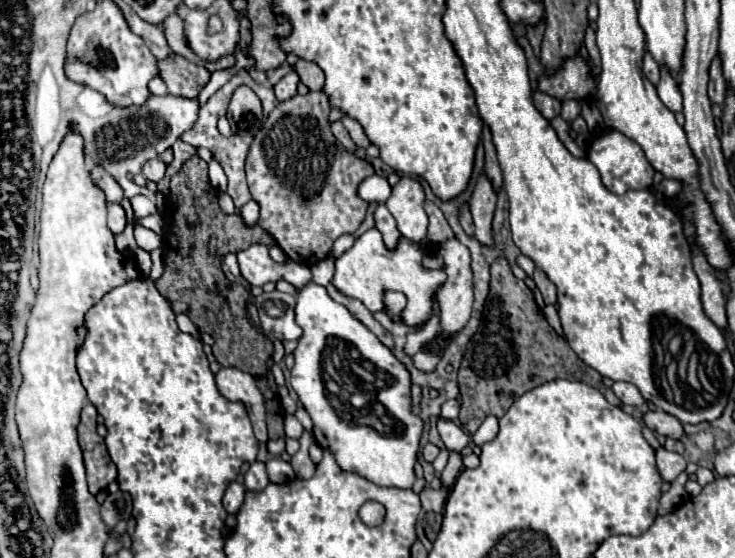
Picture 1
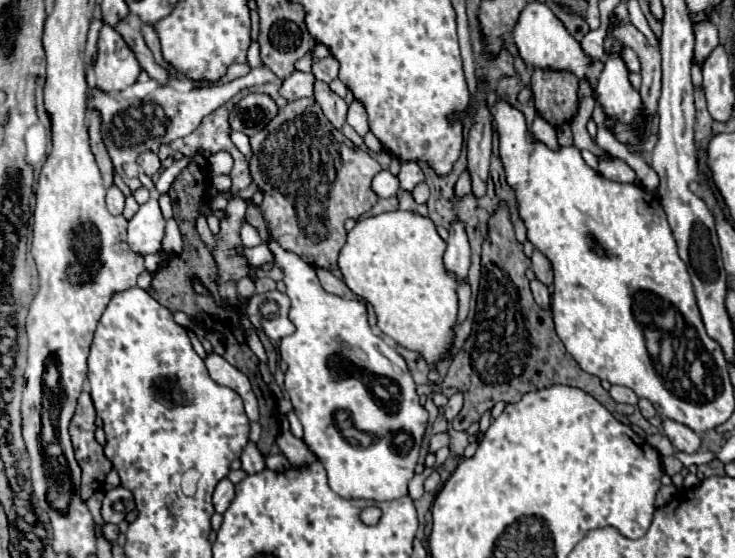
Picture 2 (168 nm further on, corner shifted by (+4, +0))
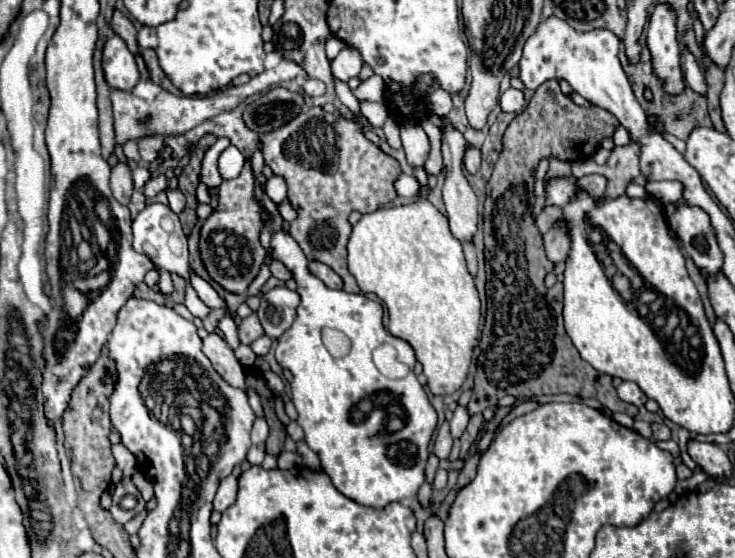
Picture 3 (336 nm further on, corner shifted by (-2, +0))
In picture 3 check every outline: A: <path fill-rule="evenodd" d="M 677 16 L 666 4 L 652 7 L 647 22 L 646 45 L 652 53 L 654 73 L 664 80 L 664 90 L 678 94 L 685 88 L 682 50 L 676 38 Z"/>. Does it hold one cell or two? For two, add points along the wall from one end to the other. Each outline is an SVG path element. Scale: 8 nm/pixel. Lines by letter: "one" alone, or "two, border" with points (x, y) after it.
A: one

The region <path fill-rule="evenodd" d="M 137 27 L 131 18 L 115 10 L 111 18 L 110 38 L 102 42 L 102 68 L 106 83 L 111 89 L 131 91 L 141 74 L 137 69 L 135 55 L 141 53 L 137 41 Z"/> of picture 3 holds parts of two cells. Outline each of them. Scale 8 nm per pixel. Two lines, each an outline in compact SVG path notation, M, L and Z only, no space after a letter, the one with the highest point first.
M114 9L111 18L110 32L120 36L120 38L126 42L126 45L128 45L130 52L133 52L134 55L141 53L141 48L137 41L137 29L138 28L135 27L135 22L132 17L128 18L120 10Z
M110 33L106 44L102 42L102 68L106 83L111 89L131 91L141 74L137 69L135 55L130 52L126 42L115 33Z

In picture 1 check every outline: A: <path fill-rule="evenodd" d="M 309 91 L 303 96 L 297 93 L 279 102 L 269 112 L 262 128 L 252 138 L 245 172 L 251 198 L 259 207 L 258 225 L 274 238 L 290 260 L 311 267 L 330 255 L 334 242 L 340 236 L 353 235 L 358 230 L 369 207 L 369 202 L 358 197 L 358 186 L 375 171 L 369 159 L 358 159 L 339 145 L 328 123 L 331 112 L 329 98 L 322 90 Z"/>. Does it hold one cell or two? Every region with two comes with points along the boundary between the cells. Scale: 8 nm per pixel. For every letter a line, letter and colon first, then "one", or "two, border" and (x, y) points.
A: one

